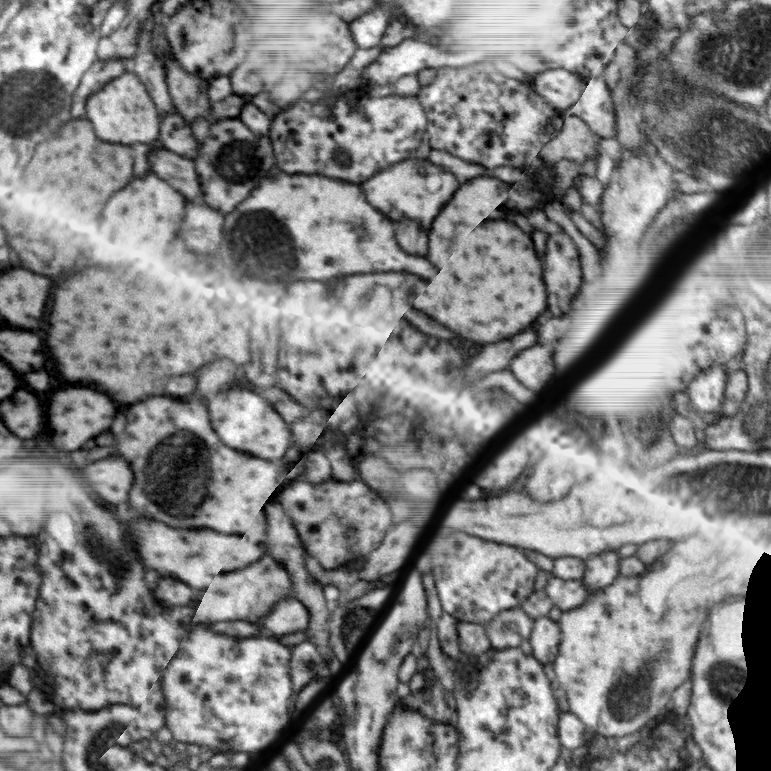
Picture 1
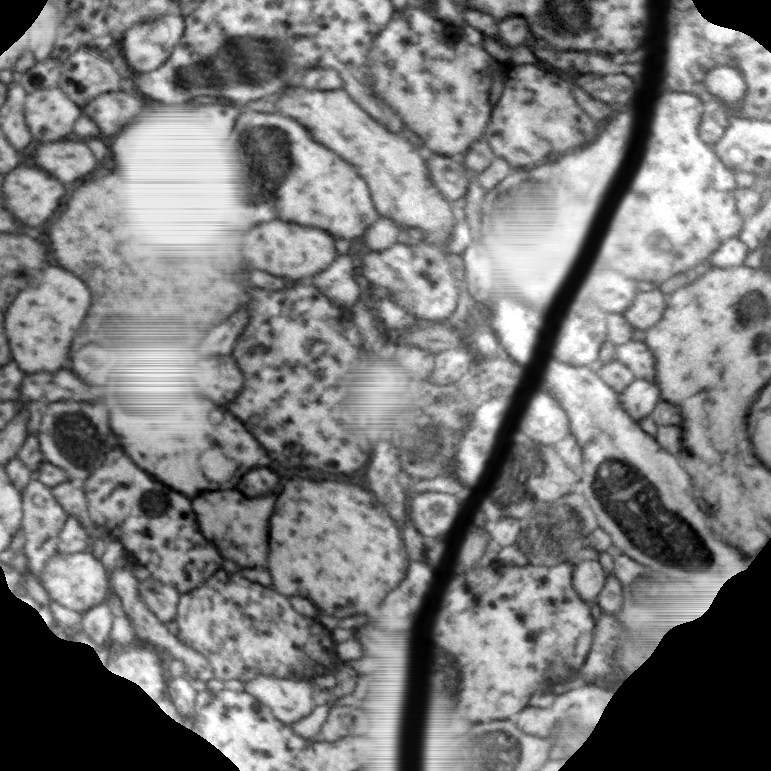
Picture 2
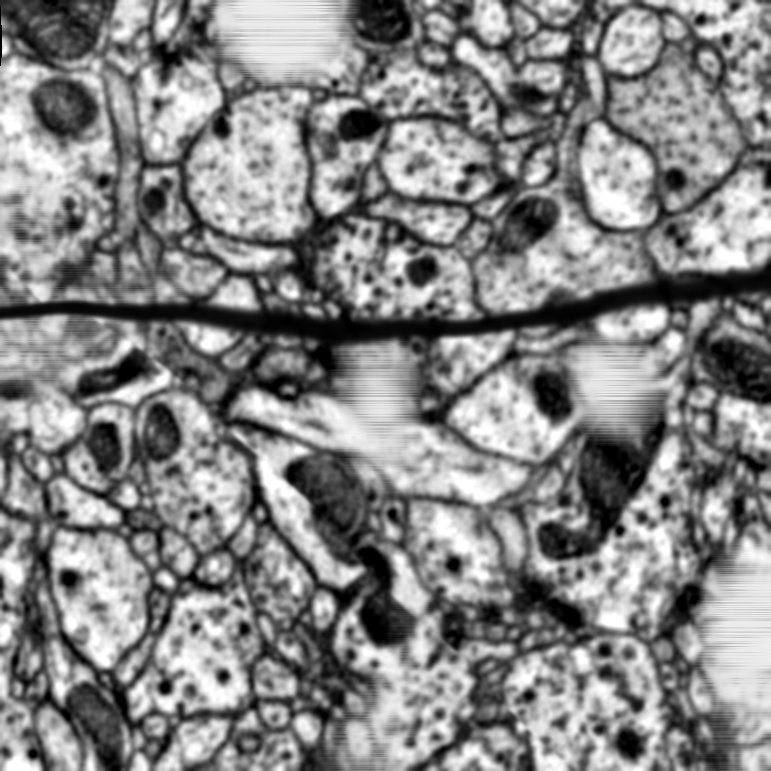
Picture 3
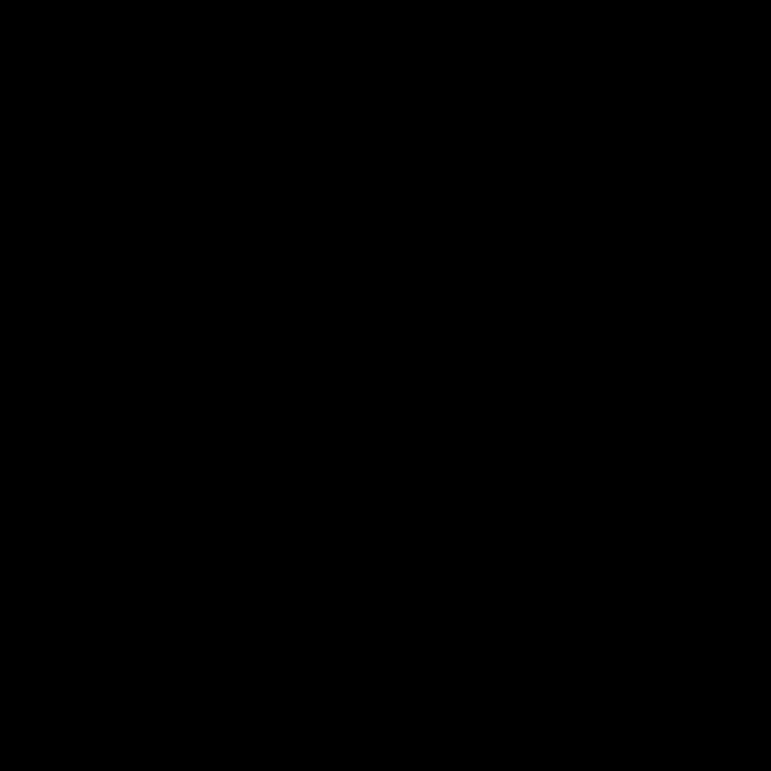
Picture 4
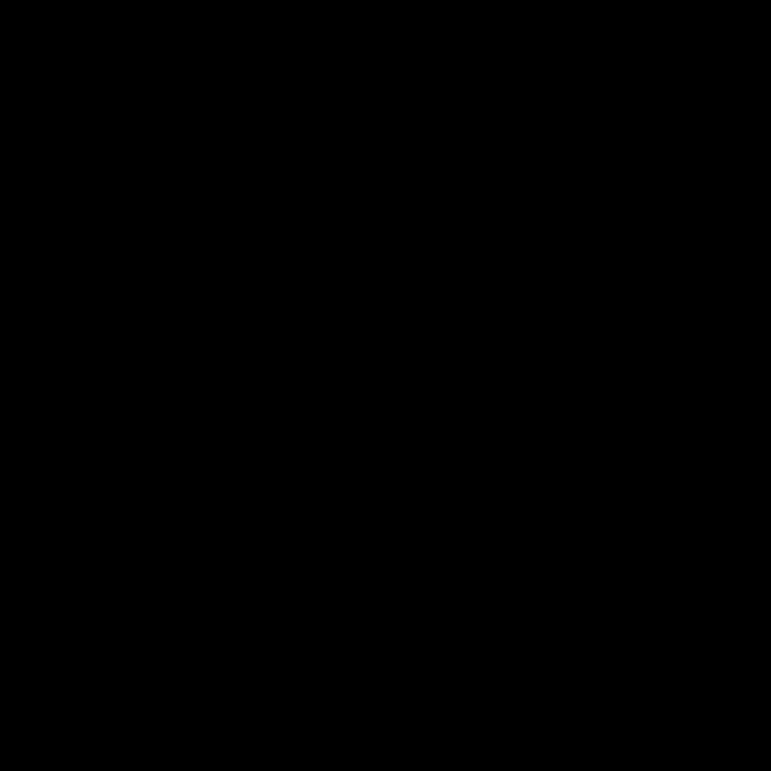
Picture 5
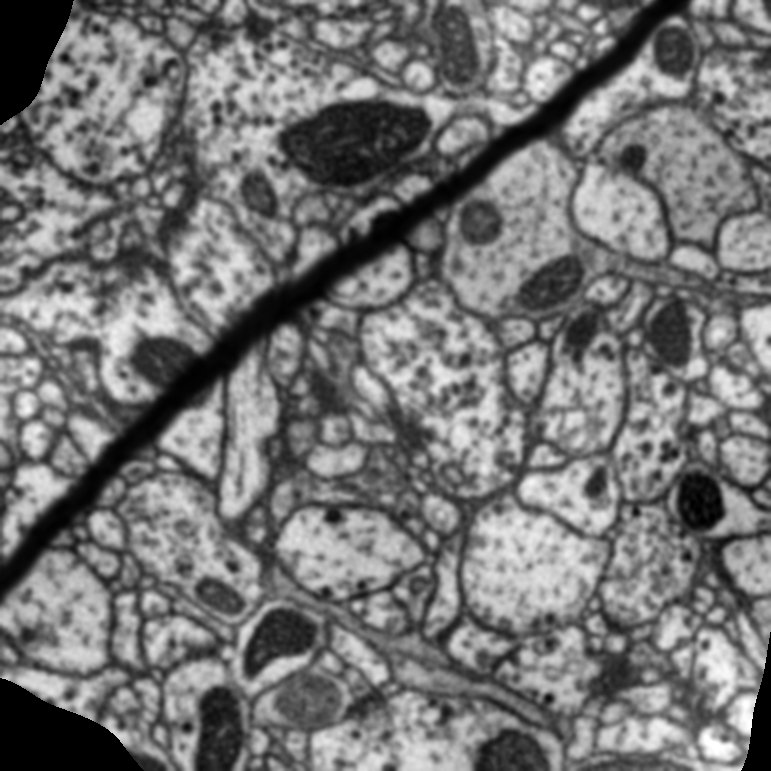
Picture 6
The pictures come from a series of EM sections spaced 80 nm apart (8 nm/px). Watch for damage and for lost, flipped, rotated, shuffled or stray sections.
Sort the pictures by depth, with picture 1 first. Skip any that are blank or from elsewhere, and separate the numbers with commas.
1, 2, 6, 3

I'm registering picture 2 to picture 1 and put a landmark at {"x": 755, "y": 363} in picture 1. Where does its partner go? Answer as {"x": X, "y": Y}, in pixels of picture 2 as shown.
{"x": 613, "y": 642}

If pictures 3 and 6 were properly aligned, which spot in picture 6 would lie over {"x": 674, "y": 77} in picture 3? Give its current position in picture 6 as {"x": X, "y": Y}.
{"x": 731, "y": 192}

